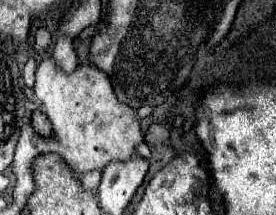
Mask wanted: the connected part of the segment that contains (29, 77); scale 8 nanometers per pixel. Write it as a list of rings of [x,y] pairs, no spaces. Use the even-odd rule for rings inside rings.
[[[30,57],[28,63],[24,65],[22,77],[24,77],[24,83],[26,83],[28,87],[34,87],[34,79],[36,79],[36,61],[34,61],[34,57]]]

